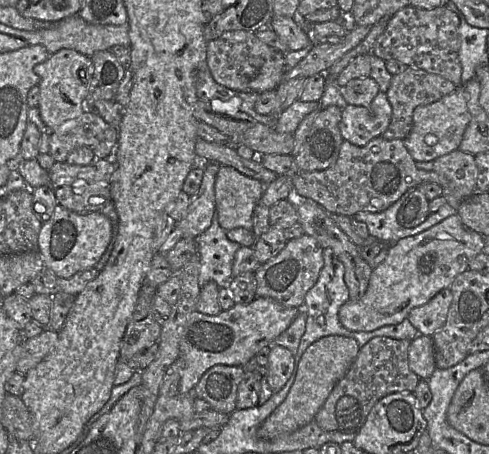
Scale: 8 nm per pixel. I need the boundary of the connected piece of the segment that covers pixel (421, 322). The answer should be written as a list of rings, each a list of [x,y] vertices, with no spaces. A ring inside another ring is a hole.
[[[445,288],[426,304],[413,308],[408,319],[419,334],[432,337],[444,326],[452,300],[450,288]]]

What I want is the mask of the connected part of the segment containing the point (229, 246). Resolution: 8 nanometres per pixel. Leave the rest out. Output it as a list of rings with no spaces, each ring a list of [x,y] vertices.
[[[214,210],[209,228],[196,238],[200,255],[199,286],[214,281],[219,288],[226,287],[233,278],[232,265],[240,244],[228,239],[226,230],[218,223]]]

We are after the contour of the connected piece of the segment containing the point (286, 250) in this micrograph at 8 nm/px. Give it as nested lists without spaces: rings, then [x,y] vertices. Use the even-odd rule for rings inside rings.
[[[307,234],[288,240],[274,258],[260,265],[254,272],[256,296],[272,298],[286,307],[303,308],[305,295],[317,282],[323,267],[323,250],[318,241]]]

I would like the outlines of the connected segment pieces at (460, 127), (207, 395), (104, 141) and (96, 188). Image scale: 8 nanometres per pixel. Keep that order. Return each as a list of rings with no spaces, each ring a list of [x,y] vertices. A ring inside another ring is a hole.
[[[463,86],[429,105],[417,107],[413,113],[410,133],[403,140],[411,157],[416,161],[434,161],[436,158],[457,150],[471,120]]]
[[[215,365],[203,374],[194,395],[207,401],[212,410],[230,414],[236,409],[238,384],[244,373],[241,366]]]
[[[85,110],[79,117],[70,120],[50,134],[49,154],[55,162],[64,162],[75,148],[86,146],[92,150],[96,158],[111,159],[116,149],[118,130],[104,121],[93,110]]]
[[[75,182],[54,189],[58,204],[76,213],[101,212],[111,200],[108,182]]]

